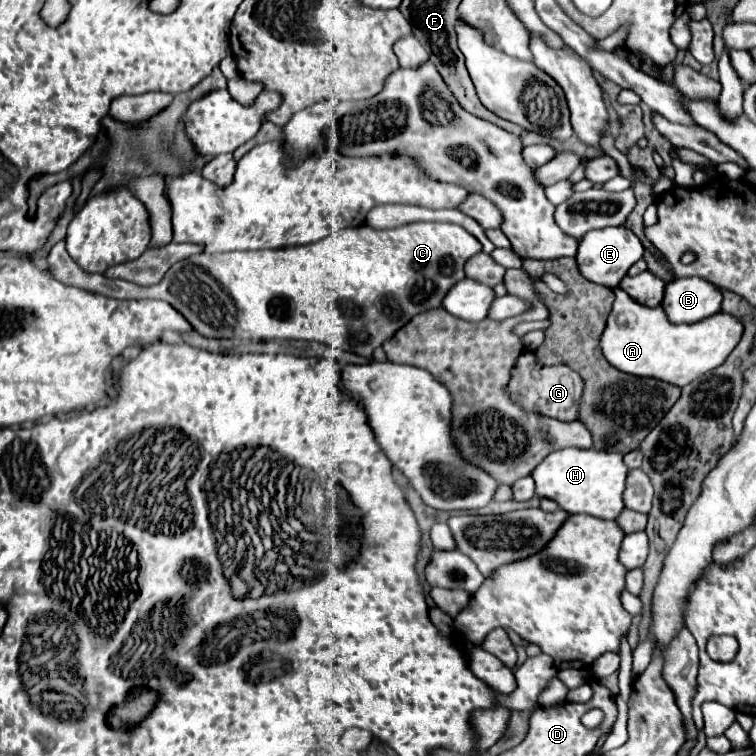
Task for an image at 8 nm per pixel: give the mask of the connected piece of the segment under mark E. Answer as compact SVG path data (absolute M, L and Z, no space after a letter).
M609 226L609 228L601 228L601 230L591 230L587 232L587 236L583 236L583 240L579 242L579 252L577 252L577 262L579 262L579 270L583 272L583 276L587 276L587 280L607 286L607 288L617 288L619 282L625 278L627 270L643 258L643 244L641 240L625 226Z

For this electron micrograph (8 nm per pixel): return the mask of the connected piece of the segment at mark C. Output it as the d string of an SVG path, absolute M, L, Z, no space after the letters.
M413 222L413 224L405 224L405 226L397 226L397 228L391 228L391 230L373 230L371 226L357 226L357 228L345 228L345 230L339 230L335 234L329 234L327 238L319 240L319 242L313 242L313 244L303 244L303 246L287 246L287 248L279 248L279 250L255 250L255 252L219 252L219 254L195 254L195 256L189 256L185 260L179 260L177 264L173 264L173 268L169 268L169 272L165 274L165 278L155 284L155 286L149 286L149 288L143 288L143 286L137 286L137 284L131 284L127 280L109 280L101 274L85 274L79 265L76 264L69 256L66 247L65 239L57 242L54 245L48 256L47 262L49 266L53 268L53 274L55 278L63 280L65 284L75 284L75 286L81 286L81 288L87 288L91 292L97 292L97 294L103 294L103 296L109 296L109 298L157 298L157 300L165 300L169 302L171 306L175 306L187 320L189 324L205 338L245 338L245 340L275 340L275 338L281 338L281 340L315 340L315 342L323 342L323 344L329 344L331 348L339 348L339 350L347 350L347 352L353 352L357 356L363 356L363 358L369 358L373 360L373 350L383 346L385 340L389 340L399 328L403 328L415 314L421 314L421 312L427 312L427 310L433 310L433 308L439 308L445 294L449 292L449 288L453 284L457 284L459 280L465 278L465 272L463 272L463 266L465 262L475 256L477 252L481 252L481 244L475 236L471 236L465 228L457 226L457 224L449 224L449 222Z

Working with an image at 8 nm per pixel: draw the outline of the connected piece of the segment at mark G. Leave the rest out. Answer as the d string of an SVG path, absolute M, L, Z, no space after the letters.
M525 352L523 356L519 356L517 366L513 368L509 392L527 410L535 410L543 416L551 416L557 420L573 422L579 418L579 400L583 394L583 386L585 386L583 378L569 366L565 366L565 364L545 366L535 358L535 352Z

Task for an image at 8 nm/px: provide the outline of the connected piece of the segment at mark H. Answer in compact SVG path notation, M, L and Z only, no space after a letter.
M565 448L549 454L537 468L531 472L537 496L551 498L569 514L591 514L605 520L615 520L623 504L625 478L629 468L623 464L623 454L619 452L601 452L601 450L581 450L581 448Z

